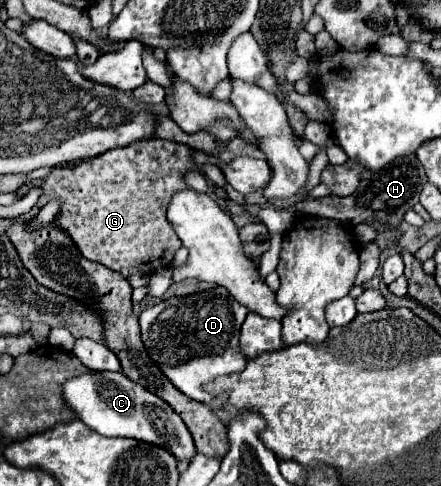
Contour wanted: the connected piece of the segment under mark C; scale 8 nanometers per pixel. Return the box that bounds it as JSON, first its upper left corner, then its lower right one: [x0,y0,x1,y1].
[63,372,197,460]

